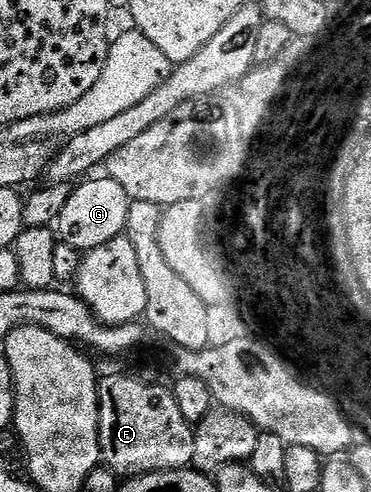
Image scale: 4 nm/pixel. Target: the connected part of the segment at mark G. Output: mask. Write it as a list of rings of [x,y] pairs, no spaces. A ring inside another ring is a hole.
[[[92,176],[81,181],[73,189],[54,224],[59,241],[70,244],[75,250],[81,252],[93,250],[110,240],[121,237],[126,228],[126,216],[130,212],[132,203],[122,184],[118,184],[113,178],[107,176],[96,177]]]

